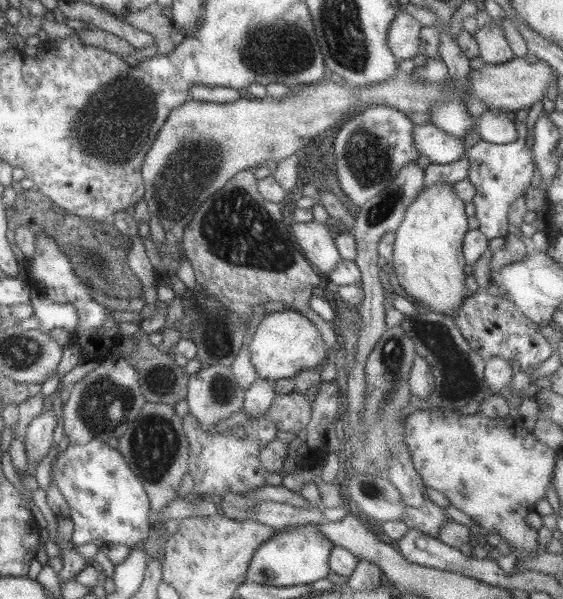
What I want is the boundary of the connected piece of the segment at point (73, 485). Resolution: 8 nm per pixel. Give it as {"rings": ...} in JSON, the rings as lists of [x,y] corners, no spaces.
{"rings":[[[96,438],[86,444],[68,445],[64,452],[56,455],[50,463],[50,478],[69,507],[69,517],[74,525],[71,538],[74,546],[101,538],[104,544],[122,545],[130,549],[140,546],[142,541],[147,539],[151,528],[147,518],[150,511],[147,493],[116,448],[109,447],[106,442]]]}

